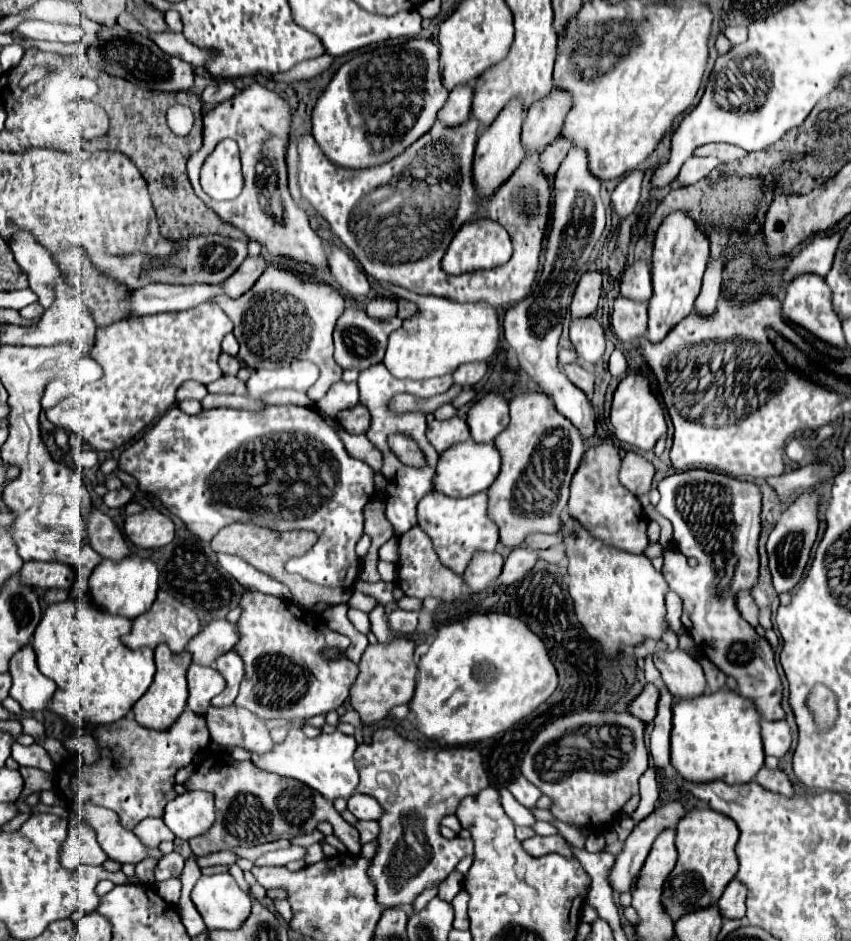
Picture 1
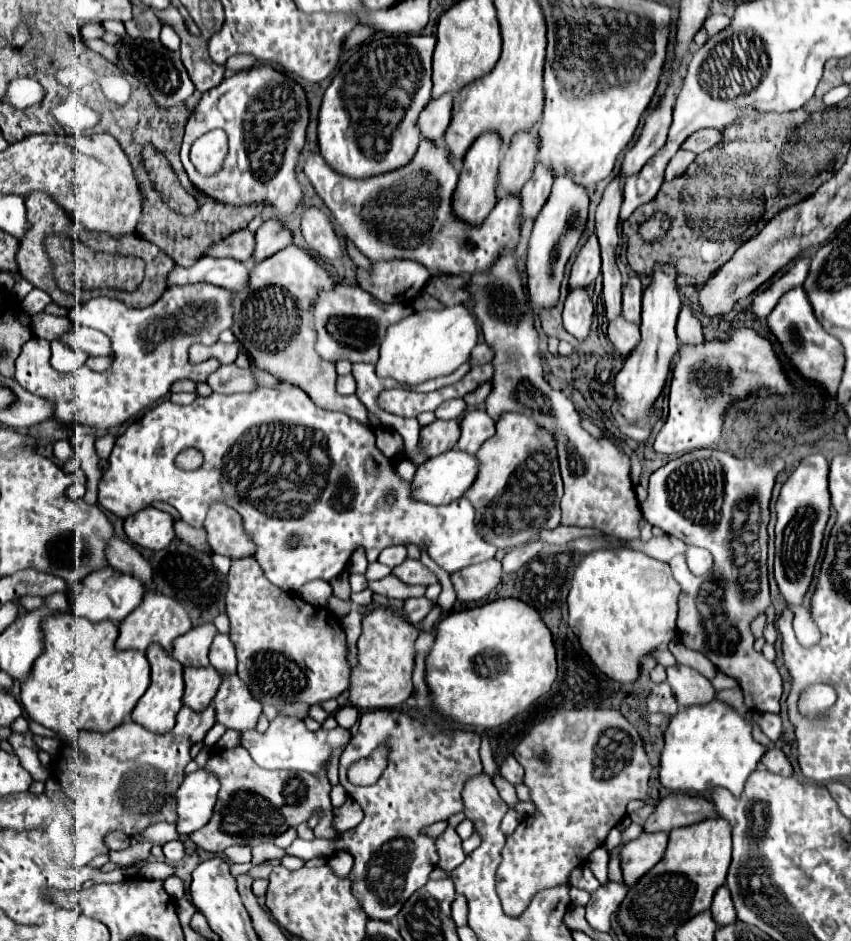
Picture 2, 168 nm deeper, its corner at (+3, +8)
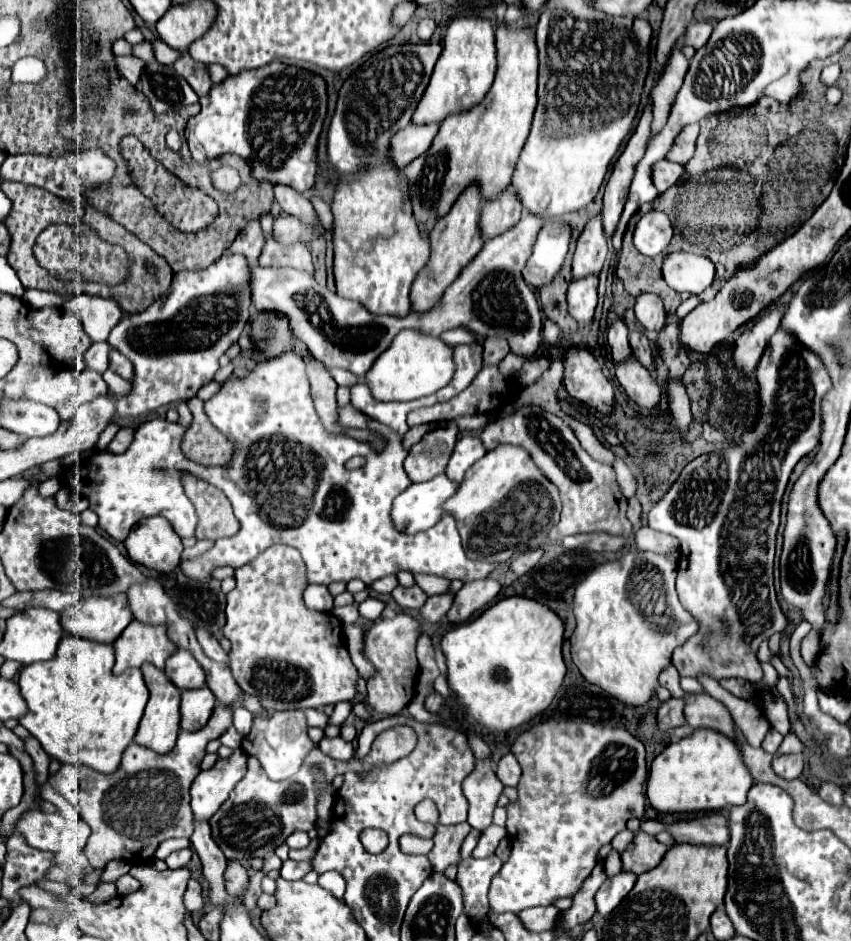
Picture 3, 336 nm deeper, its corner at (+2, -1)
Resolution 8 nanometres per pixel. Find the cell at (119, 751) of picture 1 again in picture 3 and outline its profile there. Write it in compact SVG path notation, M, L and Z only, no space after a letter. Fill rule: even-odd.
M218 705L214 709L210 721L206 723L206 727L202 727L200 731L184 731L182 729L178 733L176 747L170 753L160 755L148 747L132 743L122 753L122 761L120 761L120 767L116 769L116 773L104 775L104 773L98 773L98 771L84 767L84 765L62 765L60 771L50 777L50 783L54 785L54 789L62 797L66 797L80 811L84 821L92 827L92 835L90 835L88 845L86 845L86 857L94 869L104 869L104 865L110 859L124 859L124 861L130 861L130 865L148 863L154 857L156 847L164 839L190 837L192 835L194 821L192 821L188 789L190 789L194 777L200 773L200 761L206 753L206 743L220 737L230 725L232 725L232 711ZM126 765L142 765L142 769L140 771L128 771Z

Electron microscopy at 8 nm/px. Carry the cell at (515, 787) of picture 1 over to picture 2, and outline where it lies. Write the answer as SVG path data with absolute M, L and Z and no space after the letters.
M511 754L503 760L503 764L501 764L501 774L503 774L503 778L507 778L511 784L523 782L523 768L521 768L521 764L517 764L517 760L515 760Z

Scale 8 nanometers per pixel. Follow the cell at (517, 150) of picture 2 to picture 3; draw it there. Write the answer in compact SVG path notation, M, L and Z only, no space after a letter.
M508 187L506 191L498 193L494 199L488 199L482 205L480 217L480 233L484 237L496 237L520 221L524 207L516 197L516 191Z

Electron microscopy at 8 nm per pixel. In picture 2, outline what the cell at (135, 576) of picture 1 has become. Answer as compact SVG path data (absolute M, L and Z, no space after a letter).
M107 566L99 572L91 572L91 576L87 576L83 582L73 584L69 590L69 602L71 602L71 612L75 616L87 618L91 622L113 620L115 624L119 624L131 610L135 610L141 604L143 594L145 594L145 588L139 580Z

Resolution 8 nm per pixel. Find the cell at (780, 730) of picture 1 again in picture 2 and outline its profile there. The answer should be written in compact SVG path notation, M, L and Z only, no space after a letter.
M753 714L753 722L761 726L763 734L771 740L777 742L777 738L781 736L781 718L777 714Z

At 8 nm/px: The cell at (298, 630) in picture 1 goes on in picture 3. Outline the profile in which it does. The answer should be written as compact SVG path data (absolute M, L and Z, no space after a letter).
M272 545L252 563L234 569L234 577L236 587L226 595L226 625L222 631L232 643L230 669L242 691L260 697L264 707L272 711L290 711L306 707L322 709L326 705L336 705L340 701L354 699L354 681L358 677L358 669L354 667L346 649L342 623L330 613L312 611L302 603L302 589L306 587L306 579L300 553L288 545Z

